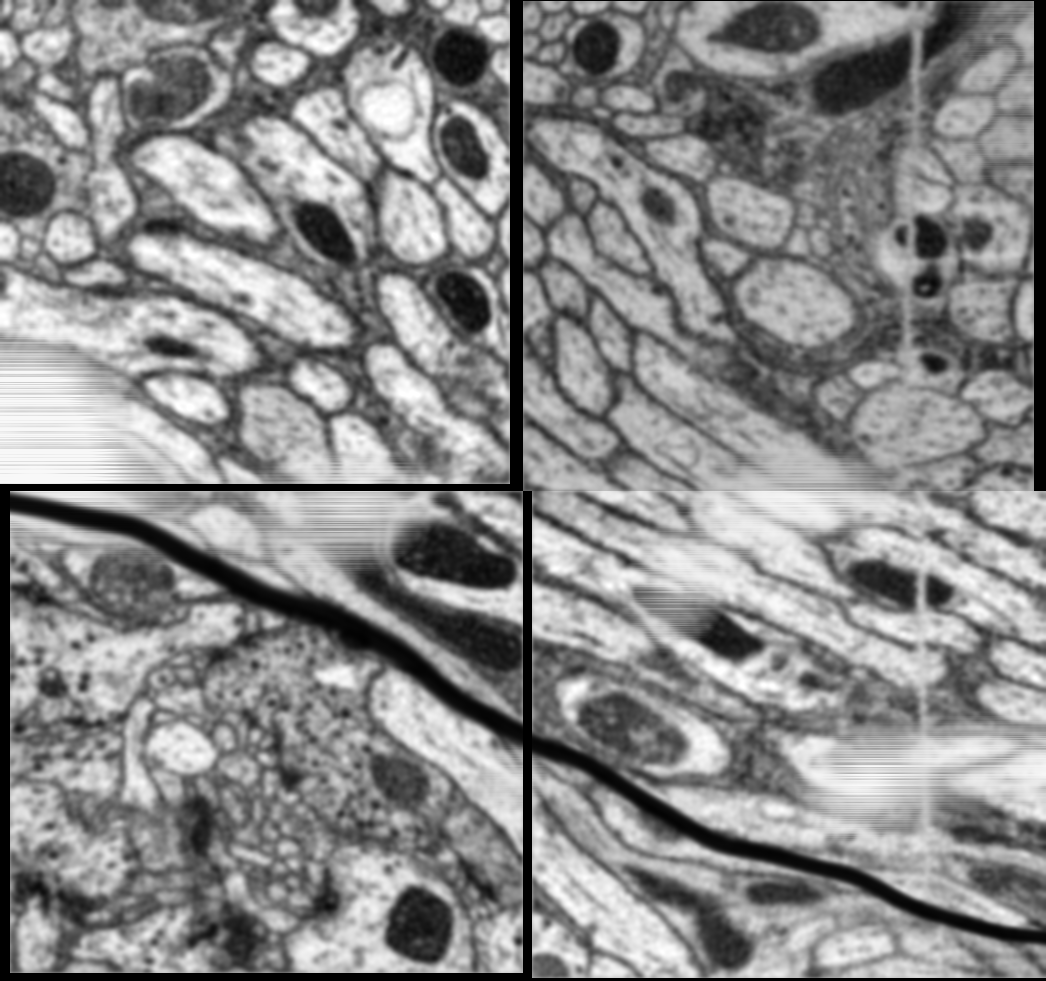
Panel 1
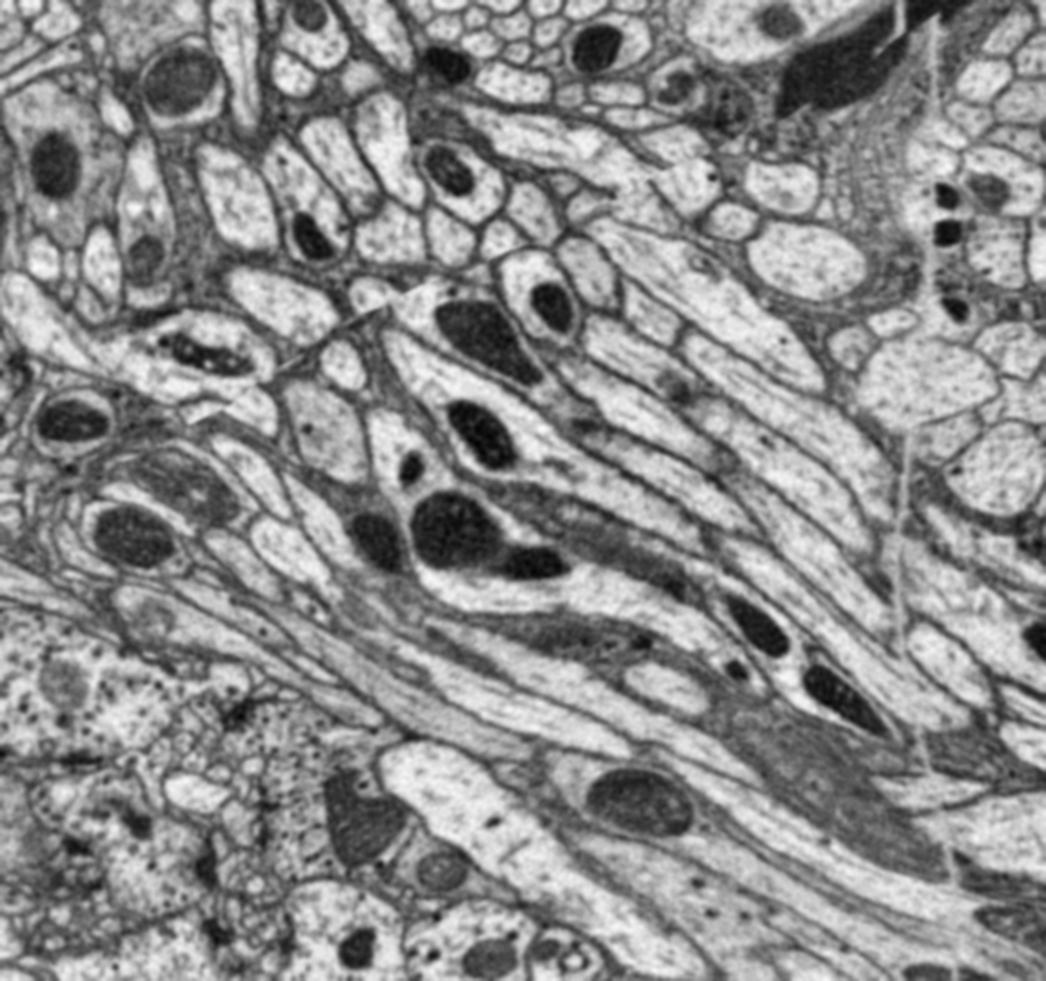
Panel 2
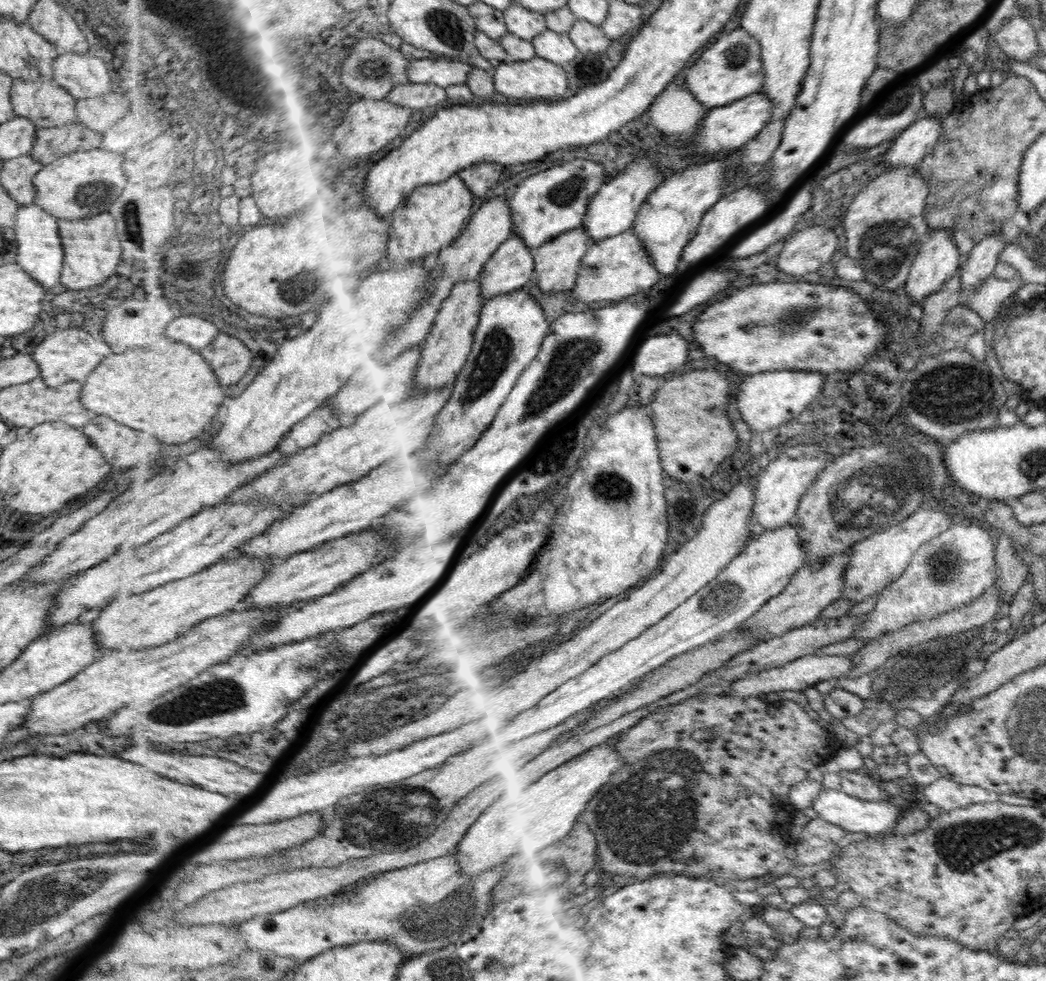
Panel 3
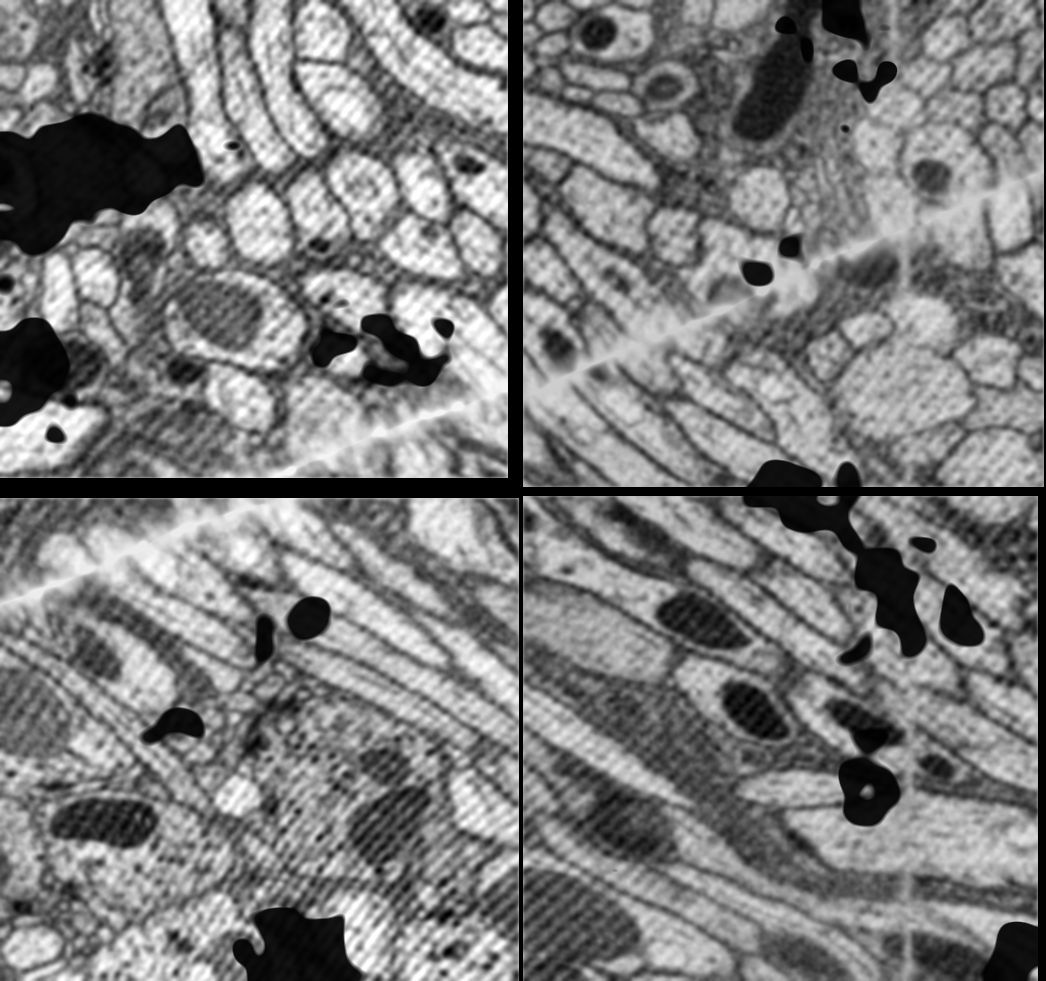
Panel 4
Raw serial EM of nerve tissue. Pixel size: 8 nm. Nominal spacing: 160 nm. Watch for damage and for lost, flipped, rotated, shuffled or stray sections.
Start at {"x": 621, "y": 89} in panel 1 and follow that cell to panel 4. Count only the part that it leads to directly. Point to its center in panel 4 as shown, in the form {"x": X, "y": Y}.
{"x": 600, "y": 79}

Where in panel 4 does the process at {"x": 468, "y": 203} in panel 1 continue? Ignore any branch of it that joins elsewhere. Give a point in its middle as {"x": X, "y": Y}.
{"x": 479, "y": 245}

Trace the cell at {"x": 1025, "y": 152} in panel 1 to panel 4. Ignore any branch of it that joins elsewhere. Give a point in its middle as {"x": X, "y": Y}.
{"x": 983, "y": 67}

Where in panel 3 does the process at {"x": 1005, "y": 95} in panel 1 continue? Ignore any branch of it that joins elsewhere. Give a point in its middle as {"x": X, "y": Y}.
{"x": 9, "y": 48}

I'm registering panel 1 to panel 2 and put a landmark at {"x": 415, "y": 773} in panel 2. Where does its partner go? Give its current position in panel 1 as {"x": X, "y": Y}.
{"x": 434, "y": 719}

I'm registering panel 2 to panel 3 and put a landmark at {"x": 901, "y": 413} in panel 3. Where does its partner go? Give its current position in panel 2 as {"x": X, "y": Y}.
{"x": 130, "y": 436}

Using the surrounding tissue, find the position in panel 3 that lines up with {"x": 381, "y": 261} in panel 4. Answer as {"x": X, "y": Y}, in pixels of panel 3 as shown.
{"x": 641, "y": 303}

